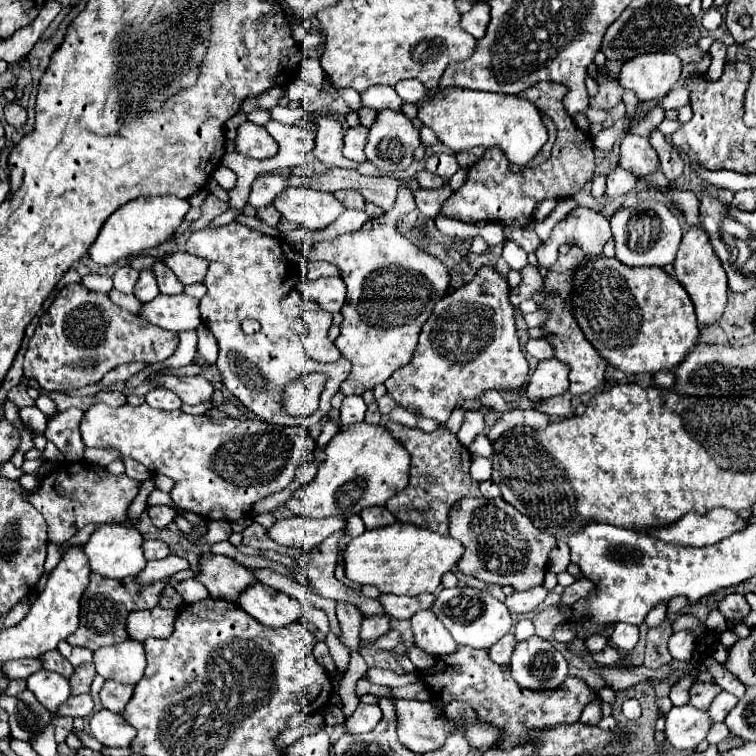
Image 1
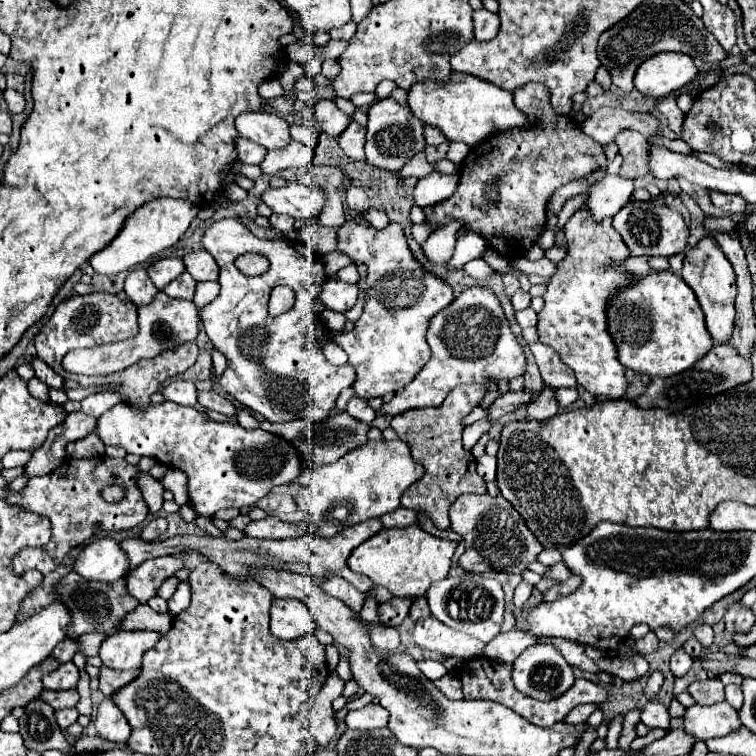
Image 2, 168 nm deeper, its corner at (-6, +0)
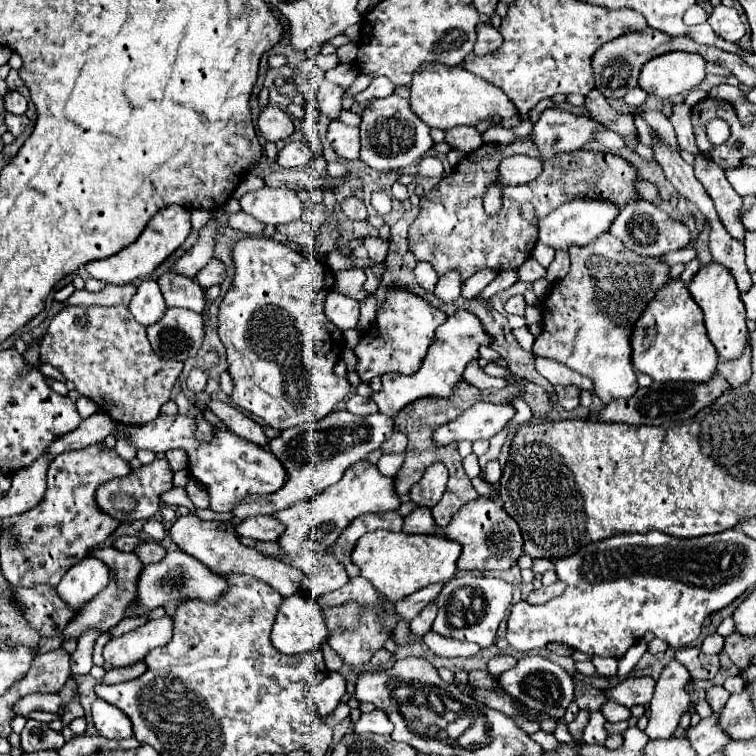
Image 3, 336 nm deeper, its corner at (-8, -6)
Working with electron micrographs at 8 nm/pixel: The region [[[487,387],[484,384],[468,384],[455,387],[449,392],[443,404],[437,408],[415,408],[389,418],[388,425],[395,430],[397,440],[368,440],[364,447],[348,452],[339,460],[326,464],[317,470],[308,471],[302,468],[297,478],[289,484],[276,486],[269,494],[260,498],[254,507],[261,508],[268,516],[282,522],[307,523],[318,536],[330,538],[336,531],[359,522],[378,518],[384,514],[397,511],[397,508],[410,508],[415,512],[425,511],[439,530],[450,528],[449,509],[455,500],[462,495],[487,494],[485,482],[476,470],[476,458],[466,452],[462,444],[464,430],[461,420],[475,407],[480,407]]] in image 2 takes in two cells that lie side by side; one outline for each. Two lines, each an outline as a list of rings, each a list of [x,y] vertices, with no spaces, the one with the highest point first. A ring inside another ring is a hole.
[[[484,384],[462,385],[449,392],[443,404],[437,408],[415,408],[388,420],[388,425],[395,430],[398,438],[411,449],[413,460],[425,468],[420,480],[403,494],[400,507],[418,513],[425,511],[439,530],[450,528],[449,509],[459,496],[487,494],[485,482],[476,470],[476,458],[471,452],[466,452],[462,444],[464,427],[461,425],[465,416],[475,407],[480,407],[486,392]]]
[[[401,439],[368,440],[364,447],[325,467],[313,471],[302,468],[297,478],[272,488],[254,507],[282,522],[307,523],[318,536],[330,538],[348,526],[397,511],[407,488],[420,480],[424,472],[423,465],[413,460],[411,449]]]

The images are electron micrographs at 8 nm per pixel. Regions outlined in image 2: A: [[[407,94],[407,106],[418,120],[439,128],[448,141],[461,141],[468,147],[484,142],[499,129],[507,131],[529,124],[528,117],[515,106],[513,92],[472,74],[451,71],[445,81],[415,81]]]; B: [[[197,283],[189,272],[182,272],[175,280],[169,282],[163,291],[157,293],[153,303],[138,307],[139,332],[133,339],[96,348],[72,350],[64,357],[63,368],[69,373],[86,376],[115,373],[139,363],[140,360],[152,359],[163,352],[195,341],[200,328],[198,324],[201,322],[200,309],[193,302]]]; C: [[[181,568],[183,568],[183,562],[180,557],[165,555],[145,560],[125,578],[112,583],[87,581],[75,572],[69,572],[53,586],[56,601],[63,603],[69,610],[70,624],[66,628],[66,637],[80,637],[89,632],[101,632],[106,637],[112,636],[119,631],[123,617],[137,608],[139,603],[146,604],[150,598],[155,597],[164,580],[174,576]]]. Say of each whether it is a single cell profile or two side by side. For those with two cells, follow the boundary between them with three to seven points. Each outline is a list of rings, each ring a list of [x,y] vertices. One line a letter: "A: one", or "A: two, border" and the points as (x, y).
A: one
B: two, border (162, 292), (170, 297), (184, 298), (192, 301)
C: two, border (125, 578), (126, 590), (139, 602)

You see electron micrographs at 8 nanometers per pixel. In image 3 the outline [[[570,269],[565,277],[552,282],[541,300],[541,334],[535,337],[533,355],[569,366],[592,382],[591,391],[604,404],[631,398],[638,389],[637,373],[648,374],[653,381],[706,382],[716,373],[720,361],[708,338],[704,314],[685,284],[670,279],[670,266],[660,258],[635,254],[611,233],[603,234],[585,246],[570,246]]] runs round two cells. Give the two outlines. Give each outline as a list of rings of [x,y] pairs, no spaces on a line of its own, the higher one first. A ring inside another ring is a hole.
[[[611,233],[603,234],[585,246],[570,246],[570,269],[565,277],[552,282],[546,296],[541,300],[541,334],[535,337],[533,355],[548,358],[569,366],[576,373],[592,382],[591,391],[604,404],[614,400],[631,398],[638,389],[636,371],[633,368],[630,336],[633,325],[641,317],[656,290],[670,281],[670,266],[660,258],[635,254]]]
[[[670,279],[655,292],[641,317],[636,320],[630,336],[631,360],[636,373],[648,374],[653,381],[706,382],[716,373],[720,361],[717,350],[708,338],[704,314],[691,297],[685,284]]]

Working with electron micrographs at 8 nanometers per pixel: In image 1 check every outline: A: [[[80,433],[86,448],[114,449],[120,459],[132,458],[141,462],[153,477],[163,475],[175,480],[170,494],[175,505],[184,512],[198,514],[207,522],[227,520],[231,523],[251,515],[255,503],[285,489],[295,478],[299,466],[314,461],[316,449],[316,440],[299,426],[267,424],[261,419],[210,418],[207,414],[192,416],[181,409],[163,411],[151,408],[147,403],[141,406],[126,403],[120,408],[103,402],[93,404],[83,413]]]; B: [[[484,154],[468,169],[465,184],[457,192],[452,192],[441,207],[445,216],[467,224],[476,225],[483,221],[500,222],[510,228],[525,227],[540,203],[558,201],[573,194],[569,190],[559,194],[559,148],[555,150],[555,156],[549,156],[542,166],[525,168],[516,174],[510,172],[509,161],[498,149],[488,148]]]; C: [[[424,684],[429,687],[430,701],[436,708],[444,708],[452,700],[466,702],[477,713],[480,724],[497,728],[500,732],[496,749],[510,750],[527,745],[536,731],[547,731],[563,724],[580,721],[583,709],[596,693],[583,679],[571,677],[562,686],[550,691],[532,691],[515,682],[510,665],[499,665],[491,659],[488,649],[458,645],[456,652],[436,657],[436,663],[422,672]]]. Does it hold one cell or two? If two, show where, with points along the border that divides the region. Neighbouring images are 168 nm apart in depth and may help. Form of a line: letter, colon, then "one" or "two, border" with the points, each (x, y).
A: one
B: one
C: one

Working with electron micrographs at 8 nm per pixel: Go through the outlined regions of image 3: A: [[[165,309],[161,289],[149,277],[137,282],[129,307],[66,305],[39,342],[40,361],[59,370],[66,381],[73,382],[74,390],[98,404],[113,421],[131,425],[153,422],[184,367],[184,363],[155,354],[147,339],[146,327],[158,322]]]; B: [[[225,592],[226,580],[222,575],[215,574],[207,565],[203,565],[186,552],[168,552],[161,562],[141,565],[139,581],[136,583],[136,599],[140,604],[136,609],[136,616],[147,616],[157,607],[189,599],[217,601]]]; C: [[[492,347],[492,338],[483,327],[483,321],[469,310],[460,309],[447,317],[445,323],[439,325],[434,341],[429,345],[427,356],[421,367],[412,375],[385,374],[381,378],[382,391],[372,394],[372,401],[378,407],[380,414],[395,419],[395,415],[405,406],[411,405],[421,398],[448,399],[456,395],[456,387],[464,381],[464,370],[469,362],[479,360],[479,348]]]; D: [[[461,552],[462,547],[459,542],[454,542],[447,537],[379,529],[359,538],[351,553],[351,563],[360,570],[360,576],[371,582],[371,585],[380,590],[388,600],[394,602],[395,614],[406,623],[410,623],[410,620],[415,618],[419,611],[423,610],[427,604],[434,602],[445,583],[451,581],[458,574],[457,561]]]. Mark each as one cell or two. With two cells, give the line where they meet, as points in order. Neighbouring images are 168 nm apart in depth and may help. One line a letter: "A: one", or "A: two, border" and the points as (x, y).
A: two, border (129, 307), (131, 315), (145, 327)
B: one
C: one
D: two, border (444, 584), (438, 582), (427, 585), (414, 591), (409, 596), (394, 602)

